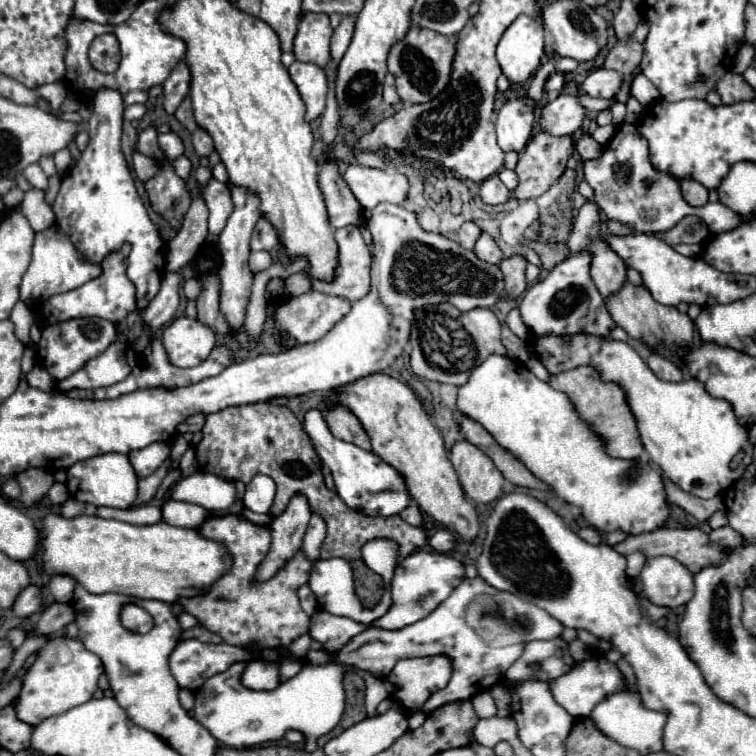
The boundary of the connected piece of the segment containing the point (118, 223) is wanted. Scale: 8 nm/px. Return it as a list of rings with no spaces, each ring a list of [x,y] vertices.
[[[99,88],[99,92],[95,92],[93,116],[87,122],[89,146],[77,164],[63,176],[61,190],[53,202],[53,212],[57,216],[57,224],[71,236],[75,248],[89,262],[99,264],[109,252],[119,250],[123,242],[133,246],[127,258],[127,278],[137,288],[139,308],[145,308],[159,292],[165,258],[163,240],[147,216],[121,150],[123,110],[123,94],[117,88]]]

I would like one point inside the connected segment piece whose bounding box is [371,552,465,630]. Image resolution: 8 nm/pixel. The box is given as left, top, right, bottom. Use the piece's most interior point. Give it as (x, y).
(422, 581)

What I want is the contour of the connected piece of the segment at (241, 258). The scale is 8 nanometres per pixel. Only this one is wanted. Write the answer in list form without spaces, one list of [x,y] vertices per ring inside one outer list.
[[[231,186],[231,196],[233,196],[233,214],[227,220],[227,226],[223,228],[223,232],[219,234],[219,252],[221,252],[221,266],[217,270],[219,276],[219,286],[221,286],[221,296],[219,296],[219,310],[225,316],[225,320],[229,322],[229,326],[233,330],[239,330],[245,322],[245,310],[249,304],[249,296],[251,296],[251,286],[253,286],[253,272],[247,266],[247,258],[249,258],[249,238],[253,232],[253,226],[257,224],[257,220],[261,218],[259,214],[259,198],[249,194],[243,188]]]

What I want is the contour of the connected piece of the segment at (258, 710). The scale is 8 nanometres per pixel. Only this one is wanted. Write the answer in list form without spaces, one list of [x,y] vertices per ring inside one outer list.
[[[248,662],[231,664],[229,670],[219,672],[205,680],[195,692],[193,717],[203,724],[215,740],[229,748],[251,748],[265,742],[281,740],[289,730],[297,730],[305,736],[305,750],[313,752],[317,740],[331,732],[343,714],[345,692],[343,674],[349,666],[327,662],[327,664],[303,664],[301,672],[271,692],[255,692],[241,684],[241,674]]]

